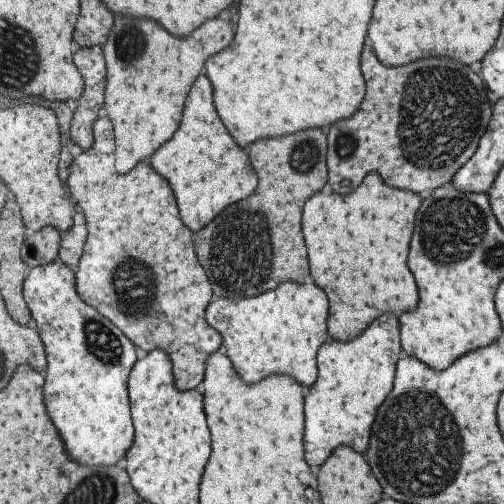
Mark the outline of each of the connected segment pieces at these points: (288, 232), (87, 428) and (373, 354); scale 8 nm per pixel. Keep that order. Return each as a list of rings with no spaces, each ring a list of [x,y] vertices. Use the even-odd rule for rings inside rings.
[[[307,128],[289,136],[255,140],[249,146],[249,164],[257,174],[255,192],[245,200],[239,200],[221,210],[205,228],[193,234],[195,254],[205,270],[205,276],[209,276],[207,280],[211,292],[217,297],[229,300],[259,296],[263,292],[273,290],[273,286],[279,286],[279,282],[285,280],[311,280],[307,270],[305,246],[299,230],[299,214],[309,194],[317,192],[325,184],[325,134],[319,128]]]
[[[56,258],[45,266],[30,268],[22,284],[22,296],[31,316],[31,323],[39,334],[45,350],[45,368],[42,373],[42,399],[49,418],[65,444],[65,450],[79,464],[113,466],[121,459],[133,442],[129,400],[125,380],[129,368],[137,362],[140,352],[113,326],[101,318],[99,312],[81,302],[74,287],[73,270]]]
[[[393,314],[377,316],[351,342],[323,342],[317,350],[317,378],[309,386],[303,414],[305,414],[305,462],[319,466],[335,446],[349,444],[353,452],[363,456],[367,452],[369,428],[381,400],[389,394],[393,370],[399,350],[397,318]]]

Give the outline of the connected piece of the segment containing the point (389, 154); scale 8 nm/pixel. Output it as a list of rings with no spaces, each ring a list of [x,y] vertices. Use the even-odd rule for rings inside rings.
[[[367,44],[361,50],[361,74],[367,86],[367,98],[360,104],[359,112],[351,114],[347,120],[337,120],[337,124],[331,124],[327,130],[327,184],[333,192],[349,194],[369,170],[379,172],[385,184],[411,192],[431,190],[450,182],[455,170],[473,154],[491,116],[492,106],[487,102],[485,92],[487,88],[479,76],[471,72],[471,68],[449,58],[423,58],[405,66],[385,68]]]

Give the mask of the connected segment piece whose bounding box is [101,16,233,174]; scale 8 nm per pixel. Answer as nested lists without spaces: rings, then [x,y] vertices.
[[[131,16],[113,18],[109,36],[101,47],[107,68],[104,109],[115,132],[114,171],[117,174],[127,174],[139,160],[145,160],[161,142],[171,138],[179,124],[187,90],[205,58],[225,48],[231,36],[229,22],[221,18],[205,20],[187,38],[171,36],[153,20]]]

